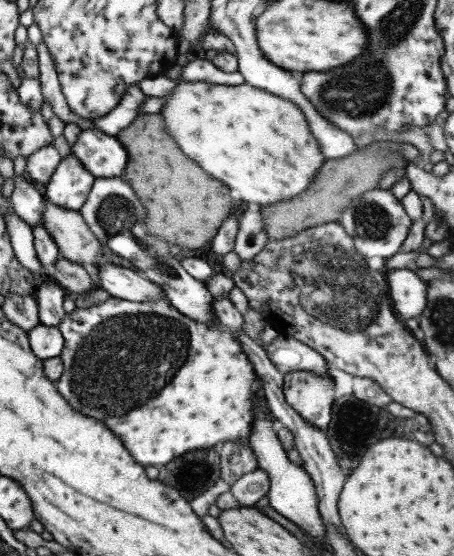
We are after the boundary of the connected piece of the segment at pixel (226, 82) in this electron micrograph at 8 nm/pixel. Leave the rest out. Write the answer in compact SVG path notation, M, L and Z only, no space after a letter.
M197 58L183 66L182 74L178 81L198 81L214 83L224 86L238 86L244 84L243 75L239 72L225 73L218 70L207 58Z

